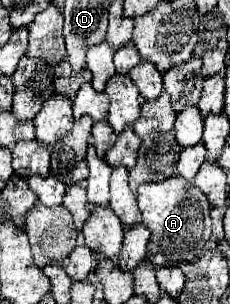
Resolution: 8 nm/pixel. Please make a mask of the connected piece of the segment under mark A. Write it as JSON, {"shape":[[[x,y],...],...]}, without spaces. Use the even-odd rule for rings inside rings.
{"shape":[[[176,175],[158,183],[144,183],[138,187],[138,207],[142,211],[142,223],[152,231],[146,255],[156,267],[178,267],[204,253],[204,245],[212,235],[210,203],[196,185]]]}

